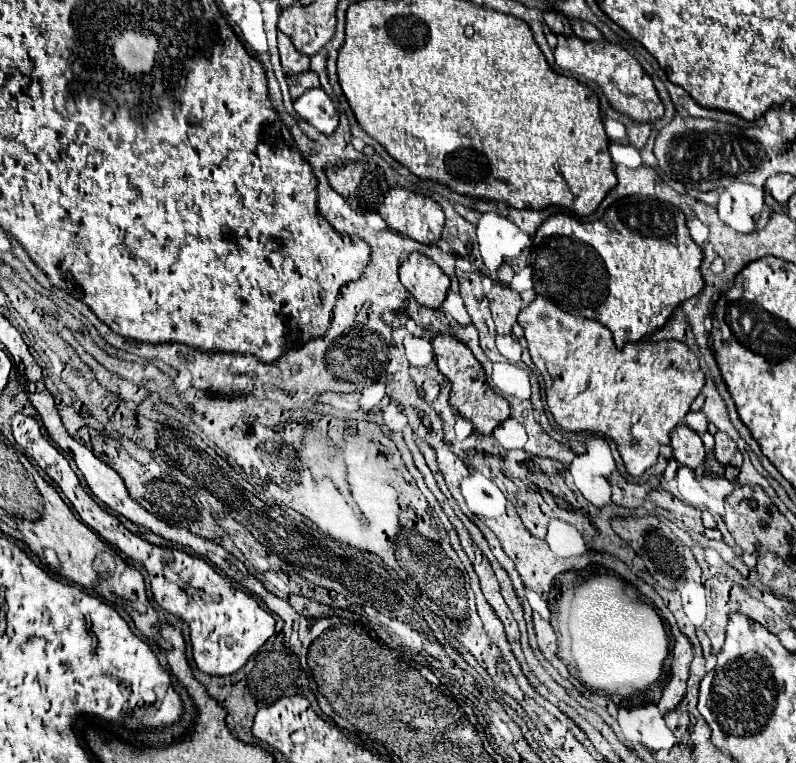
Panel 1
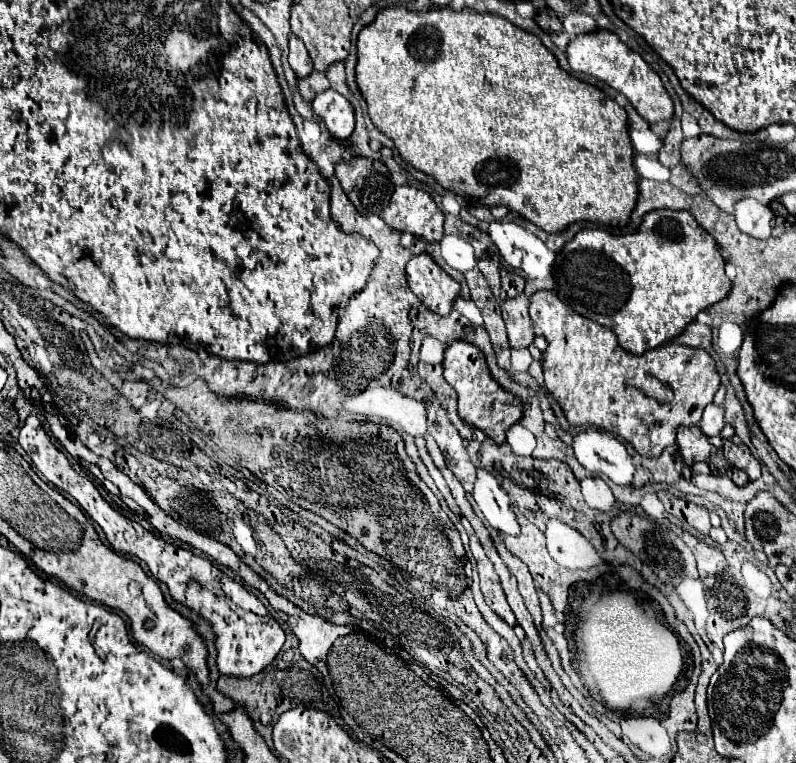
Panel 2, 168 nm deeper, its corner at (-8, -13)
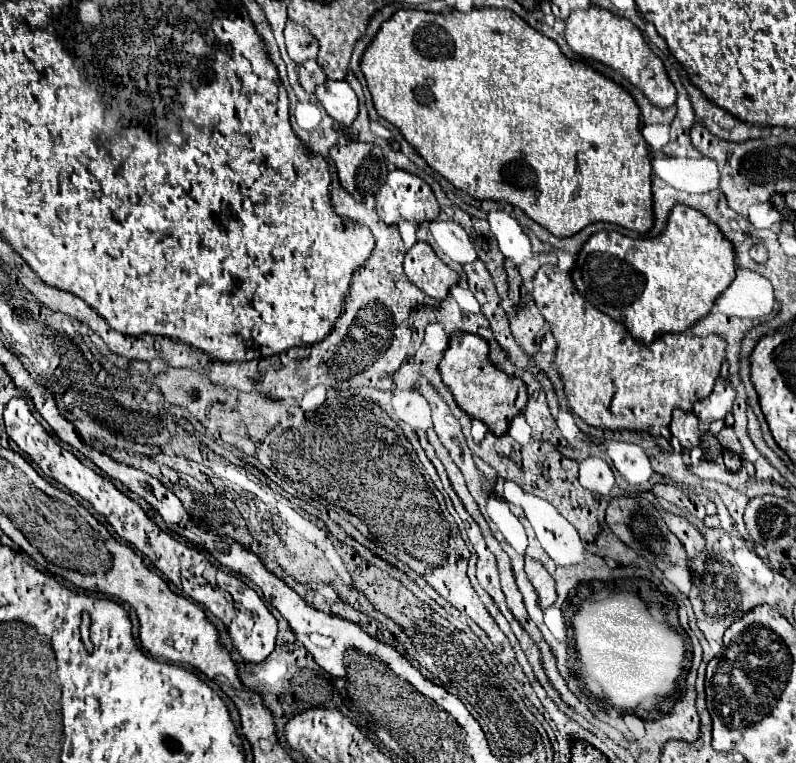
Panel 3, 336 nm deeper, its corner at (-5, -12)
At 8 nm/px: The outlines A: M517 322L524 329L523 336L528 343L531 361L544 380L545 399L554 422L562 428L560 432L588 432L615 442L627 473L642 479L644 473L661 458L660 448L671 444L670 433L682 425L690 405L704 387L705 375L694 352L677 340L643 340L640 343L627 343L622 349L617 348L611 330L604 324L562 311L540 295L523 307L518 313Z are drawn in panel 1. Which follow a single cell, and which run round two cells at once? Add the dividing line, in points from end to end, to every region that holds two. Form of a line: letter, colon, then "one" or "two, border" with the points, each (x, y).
A: one

